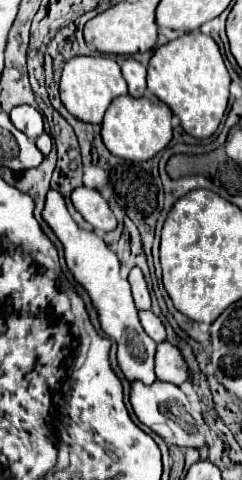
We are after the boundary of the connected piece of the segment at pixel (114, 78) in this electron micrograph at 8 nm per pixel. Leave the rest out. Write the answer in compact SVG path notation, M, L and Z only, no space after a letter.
M90 55L90 57L74 57L66 61L60 77L60 99L64 107L84 123L102 123L104 111L112 103L112 99L126 95L128 87L124 77L120 75L120 67L114 59L106 55Z

